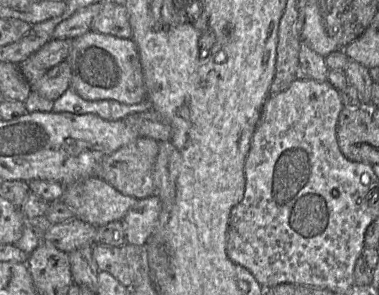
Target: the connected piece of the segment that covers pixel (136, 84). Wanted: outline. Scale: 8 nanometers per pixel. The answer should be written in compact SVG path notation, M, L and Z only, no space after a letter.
M90 30L71 41L65 60L71 68L70 86L85 100L138 104L147 99L139 52L131 38Z

